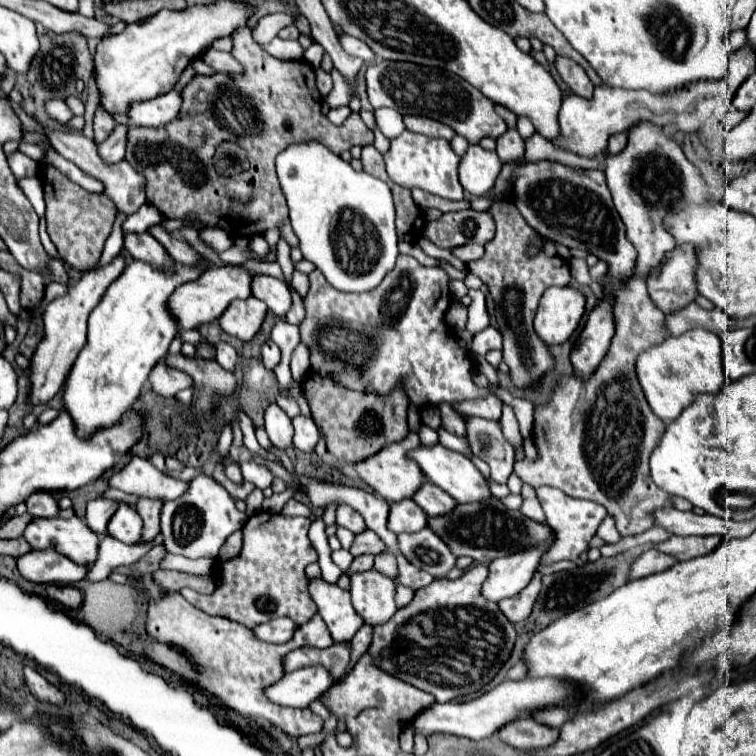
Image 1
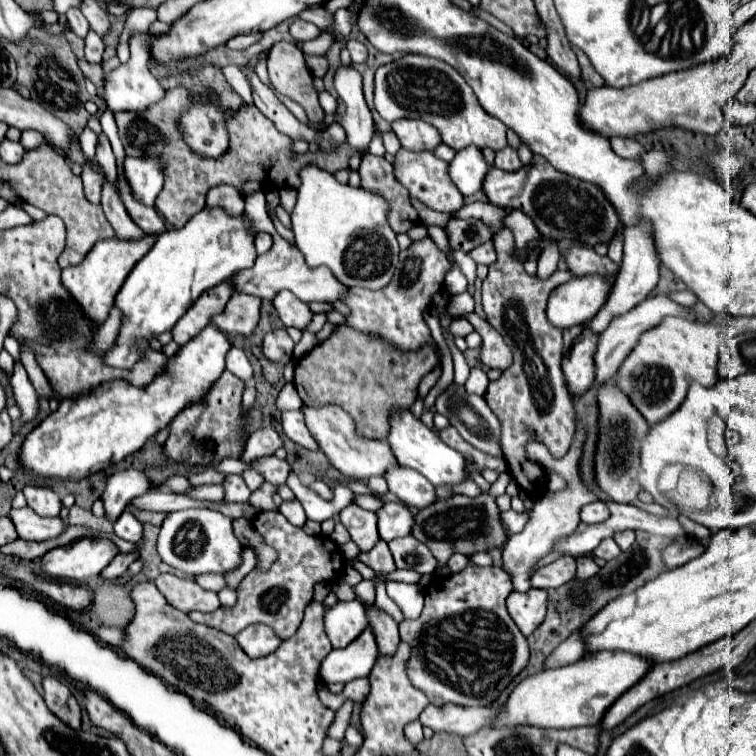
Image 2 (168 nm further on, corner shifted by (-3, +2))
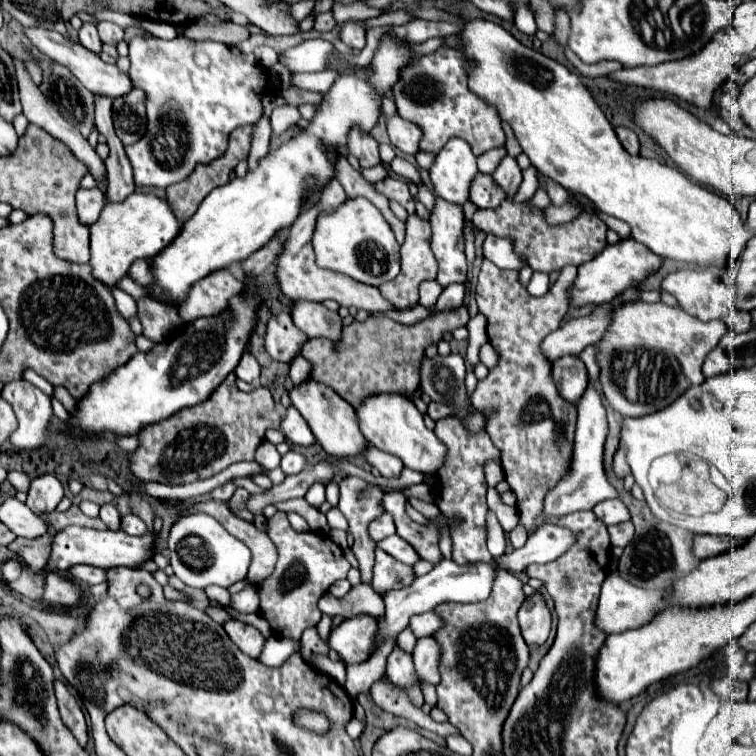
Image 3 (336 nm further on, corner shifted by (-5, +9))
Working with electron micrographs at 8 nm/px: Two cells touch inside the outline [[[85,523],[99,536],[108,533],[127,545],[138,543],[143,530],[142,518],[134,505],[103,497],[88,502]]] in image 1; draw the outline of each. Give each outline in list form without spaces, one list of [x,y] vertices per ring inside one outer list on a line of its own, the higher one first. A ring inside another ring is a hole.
[[[103,497],[89,501],[85,512],[85,523],[89,529],[99,536],[105,535],[110,519],[121,503],[123,503],[122,500],[109,500]]]
[[[128,503],[120,504],[107,527],[108,535],[127,545],[138,543],[142,530],[142,518],[136,512],[136,507]]]

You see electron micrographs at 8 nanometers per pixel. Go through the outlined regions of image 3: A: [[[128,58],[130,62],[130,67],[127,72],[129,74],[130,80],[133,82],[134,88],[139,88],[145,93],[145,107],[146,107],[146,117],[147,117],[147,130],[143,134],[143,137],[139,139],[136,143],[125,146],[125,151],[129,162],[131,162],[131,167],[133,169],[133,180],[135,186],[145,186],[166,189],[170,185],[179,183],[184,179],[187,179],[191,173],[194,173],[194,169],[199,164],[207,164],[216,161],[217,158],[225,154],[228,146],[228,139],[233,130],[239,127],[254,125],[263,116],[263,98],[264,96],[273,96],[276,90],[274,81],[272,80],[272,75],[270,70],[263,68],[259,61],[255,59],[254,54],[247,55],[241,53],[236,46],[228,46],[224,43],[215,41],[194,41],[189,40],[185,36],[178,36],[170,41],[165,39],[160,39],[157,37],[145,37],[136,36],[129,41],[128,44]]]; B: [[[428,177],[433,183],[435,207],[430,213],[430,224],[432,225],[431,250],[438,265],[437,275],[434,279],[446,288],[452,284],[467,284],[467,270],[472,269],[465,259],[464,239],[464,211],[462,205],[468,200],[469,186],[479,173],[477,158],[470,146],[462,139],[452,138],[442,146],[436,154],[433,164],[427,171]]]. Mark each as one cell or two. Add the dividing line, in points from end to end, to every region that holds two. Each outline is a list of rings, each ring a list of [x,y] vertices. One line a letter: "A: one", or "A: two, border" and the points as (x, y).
A: one
B: two, border (436, 196), (449, 200), (461, 206)

